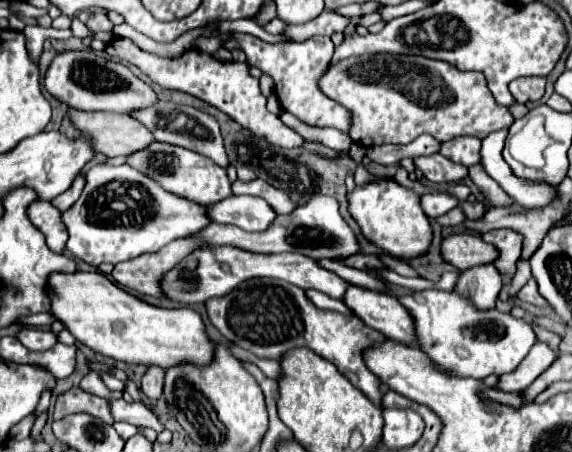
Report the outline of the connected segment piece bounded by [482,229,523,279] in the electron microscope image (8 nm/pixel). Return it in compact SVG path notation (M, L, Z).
M495 229L482 235L482 239L495 245L497 251L501 251L501 259L497 259L497 263L493 263L499 273L507 279L511 279L515 275L515 263L521 255L521 245L523 245L523 237L511 229Z

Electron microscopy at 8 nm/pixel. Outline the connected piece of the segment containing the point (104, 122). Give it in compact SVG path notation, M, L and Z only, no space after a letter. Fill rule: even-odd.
M67 111L73 125L85 131L99 153L107 157L133 155L153 143L153 135L145 125L129 115L117 113L87 113L87 111Z

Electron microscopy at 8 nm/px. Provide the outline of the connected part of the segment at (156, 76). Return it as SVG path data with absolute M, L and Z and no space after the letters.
M129 39L111 41L107 45L105 53L113 59L121 59L121 61L135 65L141 73L145 73L153 83L161 85L163 89L183 91L183 93L189 93L189 95L217 107L219 111L227 113L233 121L247 127L253 135L257 135L257 137L261 137L277 147L301 147L303 145L303 139L293 129L283 125L283 121L277 115L271 115L267 111L265 97L259 91L259 81L249 75L247 63L237 63L237 61L221 63L221 61L215 61L211 55L201 53L201 51L193 51L193 49L185 51L177 59L161 59L161 57L155 57L147 51L141 51Z

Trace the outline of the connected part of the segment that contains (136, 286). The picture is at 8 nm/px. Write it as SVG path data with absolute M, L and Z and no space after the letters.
M177 239L157 253L145 253L131 261L117 263L111 275L131 291L161 297L161 277L197 247L201 247L197 239Z

